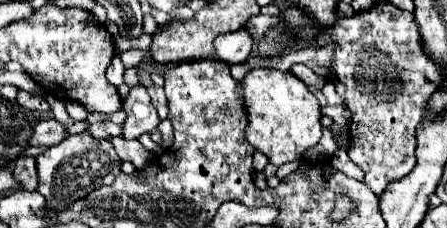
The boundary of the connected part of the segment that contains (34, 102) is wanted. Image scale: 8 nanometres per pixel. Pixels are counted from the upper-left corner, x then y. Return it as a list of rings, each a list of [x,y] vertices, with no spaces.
[[[24,90],[18,92],[18,102],[20,102],[22,106],[30,108],[30,110],[42,110],[42,112],[48,112],[48,110],[50,110],[50,108],[48,108],[48,102],[46,102],[44,98],[34,96],[34,94],[30,94],[30,92],[24,92]]]

